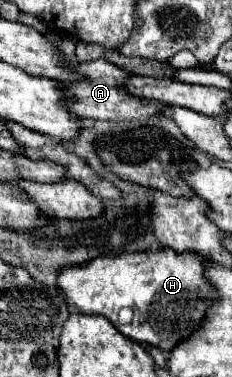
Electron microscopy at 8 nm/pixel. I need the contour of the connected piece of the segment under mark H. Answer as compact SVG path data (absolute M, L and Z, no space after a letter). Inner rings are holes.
M166 248L156 252L102 256L82 266L60 268L56 272L56 284L64 294L66 304L76 306L80 314L104 316L124 336L168 352L176 342L194 332L210 302L214 302L214 290L202 278L202 264L204 258L198 258L196 254L178 254ZM124 306L134 310L134 320L128 326L118 324L118 312Z

